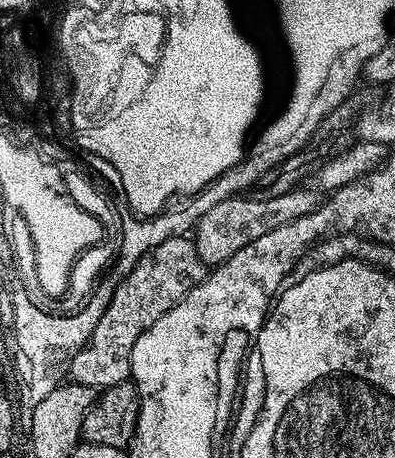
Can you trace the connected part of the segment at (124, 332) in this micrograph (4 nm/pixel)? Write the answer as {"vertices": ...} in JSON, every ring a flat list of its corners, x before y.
{"vertices":[[189,236,164,240,163,243,156,244,140,260,132,263,130,270,133,271,114,288,109,303,104,303,98,322,88,331,85,347,70,360,68,377,72,381,94,388,114,386,126,381,130,377,131,348,135,348,135,340,139,340,139,336,143,336,143,332,147,332,147,328,151,328,151,324,155,324,155,320,159,320,163,312,171,312,171,308,175,308,175,304,179,304,179,300,183,300,183,296,191,292,191,288,200,284,207,273,205,262,197,251,197,243]]}

